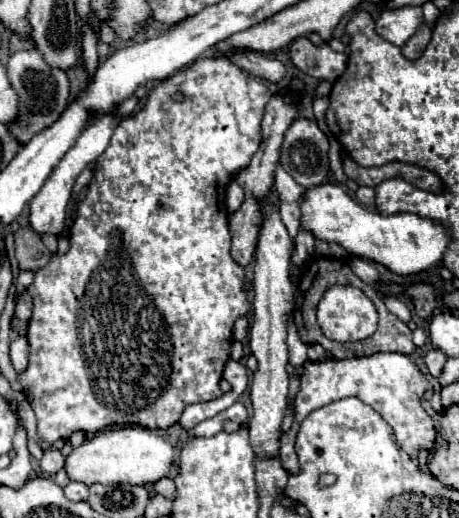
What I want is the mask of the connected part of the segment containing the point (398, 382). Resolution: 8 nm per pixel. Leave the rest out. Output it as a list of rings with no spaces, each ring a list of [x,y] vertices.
[[[376,352],[368,356],[352,356],[344,360],[326,358],[320,362],[306,360],[300,390],[296,394],[296,418],[290,428],[290,432],[282,438],[282,466],[288,474],[300,472],[298,456],[294,450],[296,432],[300,428],[300,422],[312,412],[318,410],[334,400],[354,396],[360,398],[364,404],[372,406],[394,430],[396,442],[400,448],[410,456],[416,458],[420,450],[434,450],[436,444],[436,426],[434,420],[428,416],[428,412],[422,408],[420,398],[428,390],[428,380],[424,378],[422,370],[400,352]]]

